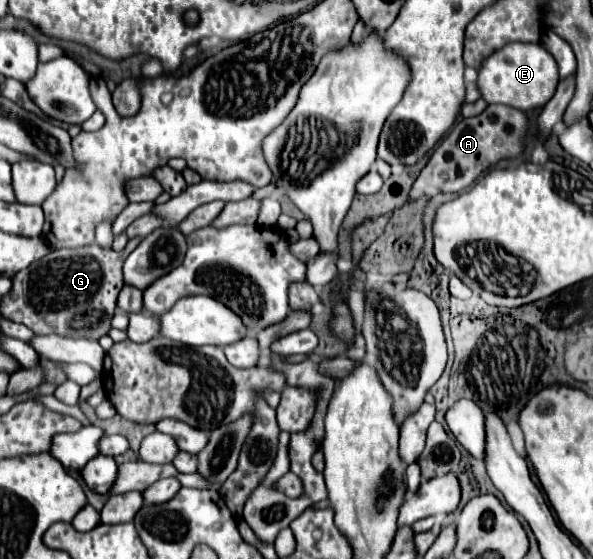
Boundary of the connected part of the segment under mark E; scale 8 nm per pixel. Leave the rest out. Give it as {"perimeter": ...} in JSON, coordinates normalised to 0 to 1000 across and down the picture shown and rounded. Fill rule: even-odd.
{"perimeter":[[[860,77],[830,95],[806,127],[806,156],[820,184],[847,184],[880,199],[917,191],[941,156],[944,134],[934,102],[907,77]]]}

